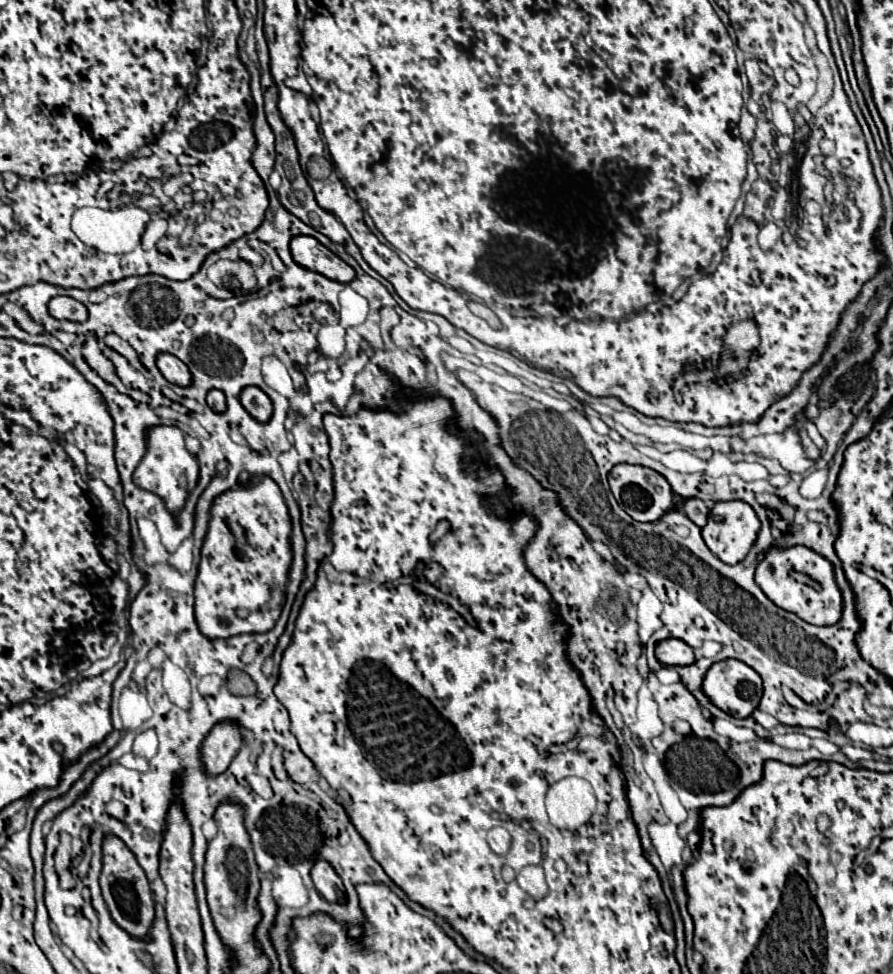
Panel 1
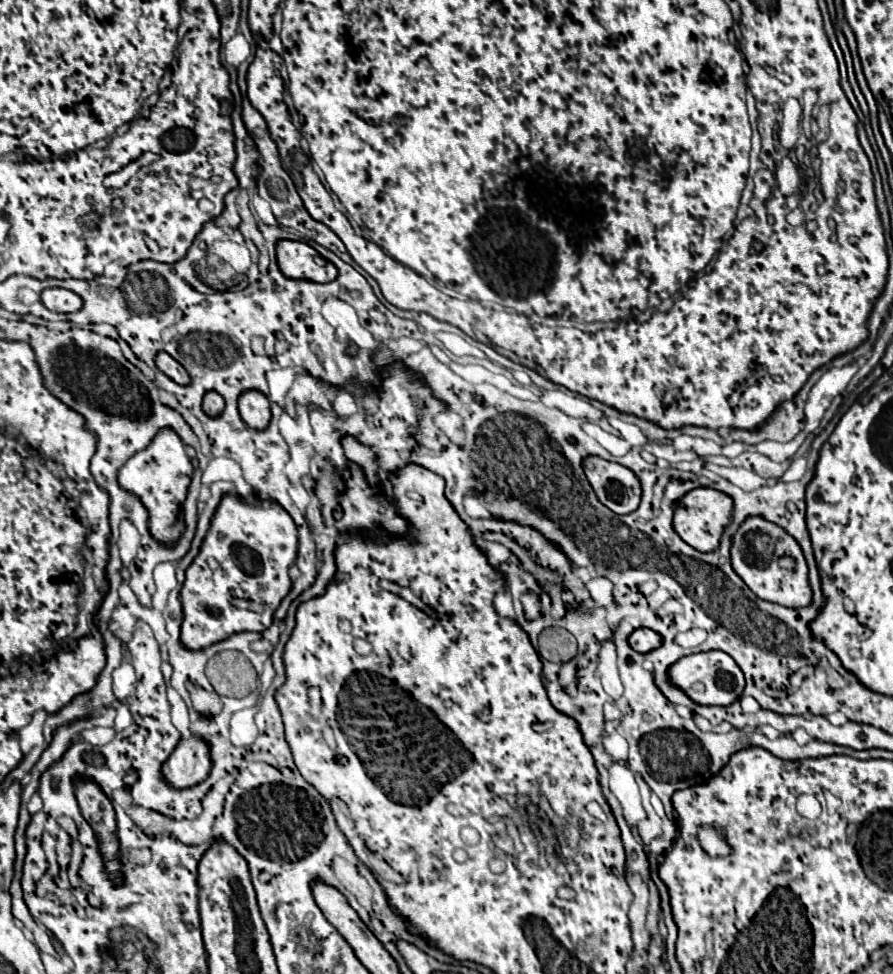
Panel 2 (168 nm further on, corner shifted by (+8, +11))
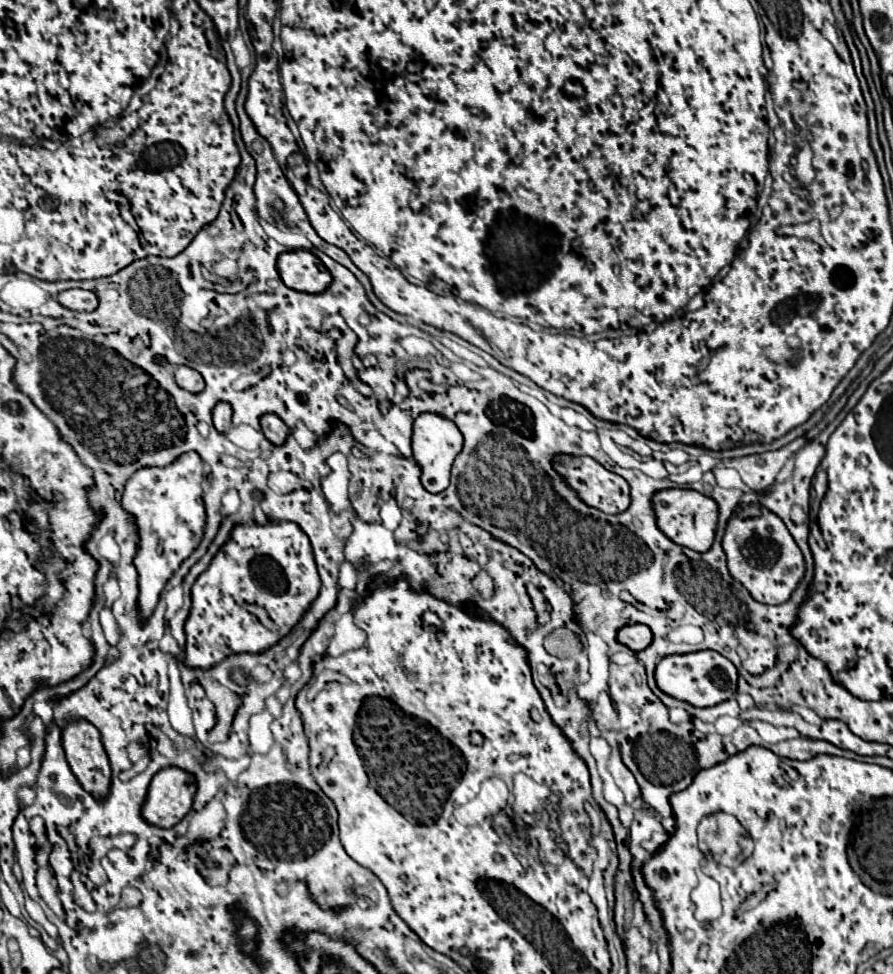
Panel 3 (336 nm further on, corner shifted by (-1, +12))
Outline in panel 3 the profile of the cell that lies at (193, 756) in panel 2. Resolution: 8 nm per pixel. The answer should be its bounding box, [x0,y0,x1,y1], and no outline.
[143,767,195,827]

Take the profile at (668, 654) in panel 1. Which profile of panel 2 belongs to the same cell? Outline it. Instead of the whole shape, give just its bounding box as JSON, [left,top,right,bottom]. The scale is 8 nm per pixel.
[628,628,662,654]

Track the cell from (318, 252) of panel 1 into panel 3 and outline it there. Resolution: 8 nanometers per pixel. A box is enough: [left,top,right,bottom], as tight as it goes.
[277,251,333,293]

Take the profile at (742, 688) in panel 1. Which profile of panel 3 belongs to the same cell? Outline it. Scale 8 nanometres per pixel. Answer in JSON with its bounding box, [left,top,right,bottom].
[655,651,739,707]

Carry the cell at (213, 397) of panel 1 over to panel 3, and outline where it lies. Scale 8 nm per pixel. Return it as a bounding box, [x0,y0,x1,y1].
[213,401,231,433]

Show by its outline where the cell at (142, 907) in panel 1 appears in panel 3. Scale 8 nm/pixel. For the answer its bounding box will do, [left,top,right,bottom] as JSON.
[63,721,111,801]

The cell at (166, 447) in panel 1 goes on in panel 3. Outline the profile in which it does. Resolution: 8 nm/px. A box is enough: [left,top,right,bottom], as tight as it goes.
[123,453,205,617]

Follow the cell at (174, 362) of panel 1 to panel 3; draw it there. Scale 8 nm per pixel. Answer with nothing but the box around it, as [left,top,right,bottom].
[175,365,205,393]

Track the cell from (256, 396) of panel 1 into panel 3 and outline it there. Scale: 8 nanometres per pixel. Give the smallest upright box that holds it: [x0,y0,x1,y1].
[261,413,289,445]

